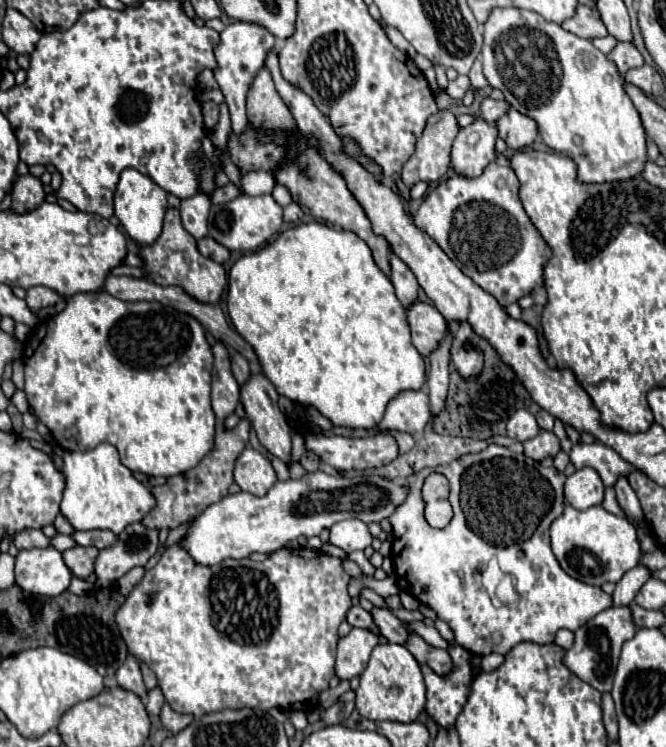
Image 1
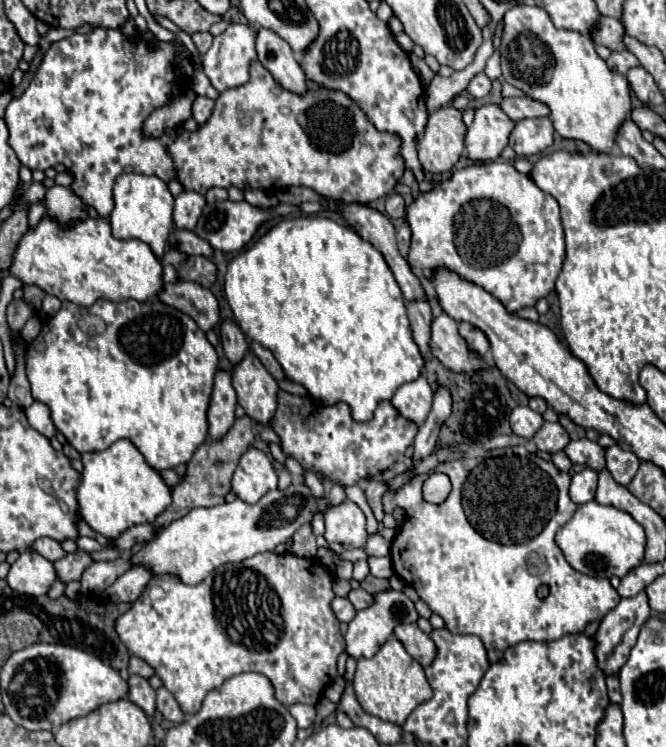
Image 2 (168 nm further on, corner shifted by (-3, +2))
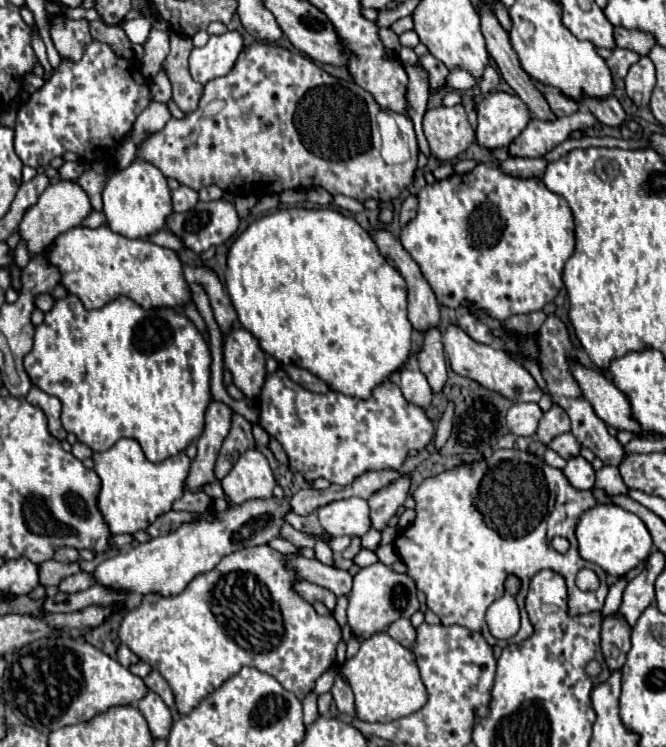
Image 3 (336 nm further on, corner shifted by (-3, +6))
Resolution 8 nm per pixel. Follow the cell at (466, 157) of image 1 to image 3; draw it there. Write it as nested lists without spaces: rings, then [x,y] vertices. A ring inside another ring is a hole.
[[[494,91],[478,103],[476,139],[484,149],[510,145],[528,125],[532,113],[518,95]]]

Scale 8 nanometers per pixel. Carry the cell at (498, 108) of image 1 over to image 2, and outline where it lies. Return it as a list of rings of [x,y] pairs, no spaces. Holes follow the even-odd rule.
[[[510,97],[510,99],[502,99],[500,109],[512,119],[512,121],[520,121],[524,117],[548,117],[548,109],[544,109],[544,105],[540,105],[538,101],[532,101],[528,97]]]

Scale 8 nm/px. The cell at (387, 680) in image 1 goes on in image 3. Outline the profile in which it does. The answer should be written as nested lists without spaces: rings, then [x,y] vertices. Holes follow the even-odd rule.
[[[384,631],[364,639],[360,651],[342,665],[342,673],[354,691],[356,717],[360,721],[388,723],[418,711],[428,701],[426,687],[418,675],[414,653]]]

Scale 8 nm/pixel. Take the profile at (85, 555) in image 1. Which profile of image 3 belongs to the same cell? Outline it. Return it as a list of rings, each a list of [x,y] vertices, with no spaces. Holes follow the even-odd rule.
[[[54,559],[40,563],[38,567],[38,577],[40,577],[40,585],[48,587],[48,585],[58,585],[64,577],[78,573],[80,567],[78,563],[58,563]]]

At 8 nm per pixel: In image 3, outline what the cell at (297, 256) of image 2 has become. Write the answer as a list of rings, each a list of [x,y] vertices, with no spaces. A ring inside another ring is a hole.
[[[288,207],[282,211],[278,209],[276,213],[266,215],[262,219],[256,219],[246,231],[242,231],[234,239],[234,243],[228,251],[224,281],[226,281],[226,289],[232,299],[232,305],[236,309],[240,325],[258,339],[262,351],[272,355],[282,365],[296,365],[296,367],[308,369],[312,375],[326,381],[332,391],[338,391],[338,393],[350,395],[350,397],[358,397],[358,399],[370,397],[372,389],[376,385],[380,385],[386,377],[390,377],[394,371],[398,371],[408,361],[410,345],[412,345],[412,323],[408,321],[408,309],[406,309],[408,293],[404,289],[404,279],[392,265],[388,265],[388,261],[384,261],[384,257],[380,257],[378,247],[376,247],[374,239],[370,237],[370,233],[364,231],[356,223],[356,219],[344,217],[342,213],[338,213],[334,209]]]

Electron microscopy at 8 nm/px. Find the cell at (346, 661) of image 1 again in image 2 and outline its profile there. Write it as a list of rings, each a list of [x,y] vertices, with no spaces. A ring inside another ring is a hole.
[[[386,591],[380,595],[374,595],[376,603],[364,611],[358,611],[358,615],[348,623],[346,631],[346,653],[354,659],[370,659],[376,655],[376,651],[386,643],[386,639],[392,635],[394,627],[398,623],[414,623],[418,621],[418,613],[414,609],[414,603],[402,593],[402,591]]]

